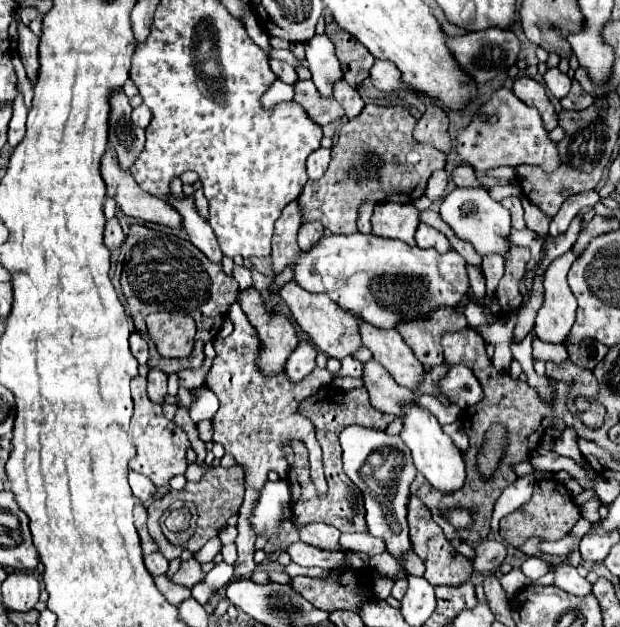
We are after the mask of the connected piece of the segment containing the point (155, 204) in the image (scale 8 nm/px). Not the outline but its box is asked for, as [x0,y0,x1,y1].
[101,148,181,228]

